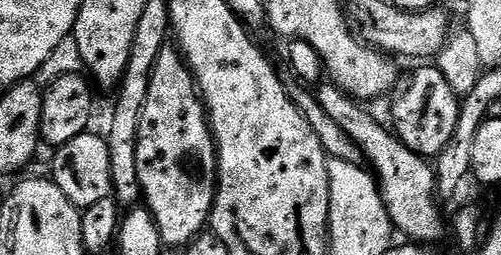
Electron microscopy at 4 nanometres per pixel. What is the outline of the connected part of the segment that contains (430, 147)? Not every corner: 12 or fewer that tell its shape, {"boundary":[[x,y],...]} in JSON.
{"boundary":[[422,63],[395,101],[392,129],[434,159],[462,102],[437,64]]}

